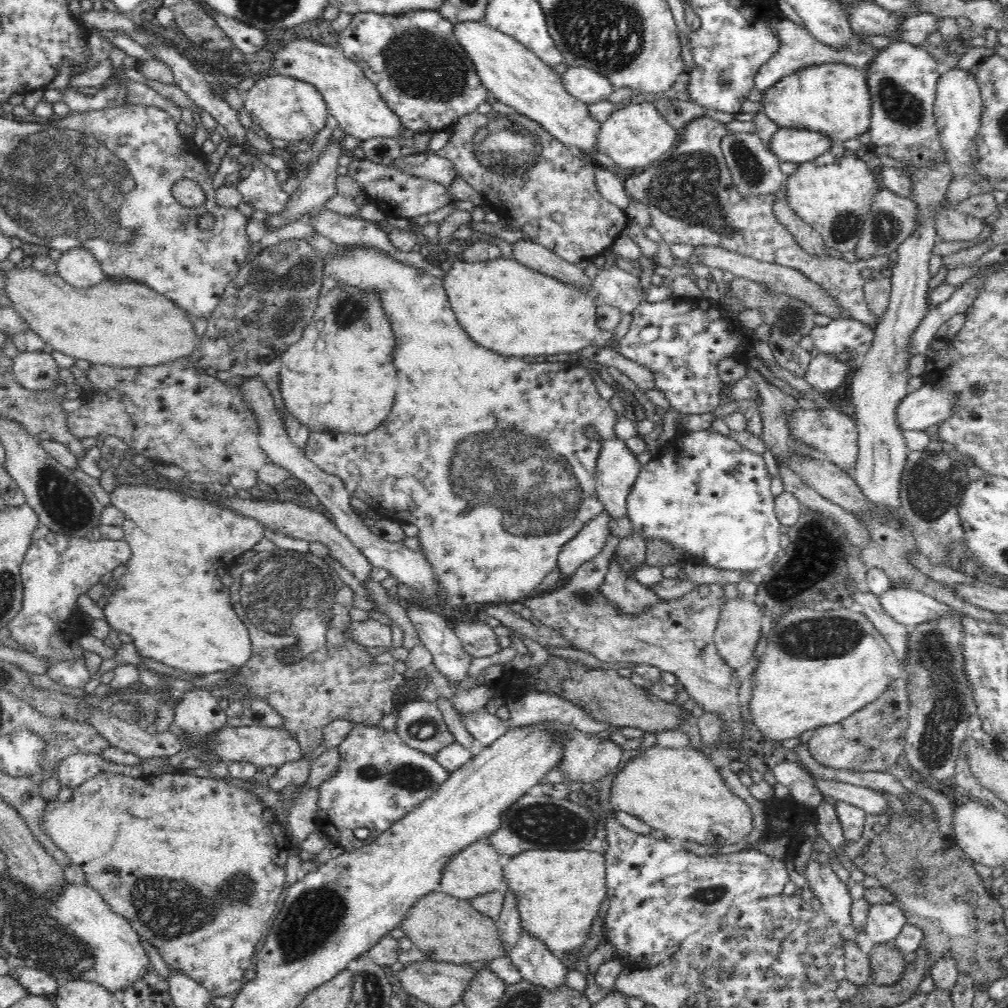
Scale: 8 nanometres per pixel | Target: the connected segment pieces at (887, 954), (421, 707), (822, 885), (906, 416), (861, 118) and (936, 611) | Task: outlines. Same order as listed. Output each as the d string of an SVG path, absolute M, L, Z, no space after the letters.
M892 944L876 945L869 952L872 982L894 984L904 974L904 953Z
M422 699L420 701L410 700L400 708L396 719L395 731L402 742L432 756L434 756L443 746L456 742L454 736L450 733L450 730L442 717L442 712L438 709L436 702Z
M813 856L806 864L805 876L810 890L820 900L821 907L830 921L836 925L840 935L846 942L857 943L859 933L852 925L851 916L853 900L848 885L834 873L832 864L822 864Z
M923 385L908 393L896 407L897 425L902 430L922 430L940 424L952 414L955 394Z
M824 63L781 78L763 92L761 105L780 128L814 130L835 143L852 140L869 130L872 95L865 70L844 63Z
M893 588L878 596L882 608L906 627L927 623L929 620L952 615L957 622L964 615L947 604L916 590Z

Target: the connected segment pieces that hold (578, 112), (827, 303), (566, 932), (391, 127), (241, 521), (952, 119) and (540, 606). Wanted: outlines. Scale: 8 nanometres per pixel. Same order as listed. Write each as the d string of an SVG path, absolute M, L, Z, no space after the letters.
M476 21L453 23L453 33L474 63L482 84L494 94L496 101L536 121L568 148L589 154L597 152L595 144L601 122L591 117L588 105L573 98L564 88L561 74L552 65L546 64L512 36L487 24Z
M700 245L694 247L693 254L694 256L698 256L698 260L704 264L704 266L709 266L710 269L721 268L723 271L732 272L736 278L748 278L754 282L762 283L769 288L770 291L776 291L779 294L798 298L805 304L808 304L817 314L827 315L832 319L847 318L847 320L854 320L852 317L844 315L842 307L836 303L836 299L834 299L831 294L828 294L824 288L812 282L799 270L780 266L776 263L762 262L755 258L747 257L717 246Z
M528 850L510 858L504 866L503 889L509 888L517 898L518 912L522 931L541 940L548 950L561 955L580 948L589 938L594 918L598 918L598 910L602 900L607 896L606 863L600 852L586 850L574 851L540 851Z
M294 38L284 48L280 48L272 58L272 70L276 74L300 79L320 91L328 107L328 113L339 122L339 128L359 140L376 137L398 139L400 146L414 146L414 139L400 137L400 128L404 127L401 118L392 112L380 96L376 85L366 78L364 71L344 56L340 47L330 47L325 42L318 44L306 38Z
M116 485L110 494L110 498L111 504L124 513L125 519L121 527L125 534L123 539L130 545L131 557L125 564L127 566L126 573L118 579L118 584L116 584L113 591L110 591L108 603L103 607L103 613L106 617L106 622L109 624L109 628L116 630L117 633L124 633L131 636L132 642L141 656L152 658L152 660L156 660L156 662L162 662L162 664L166 664L166 666L172 666L172 668L177 668L184 672L205 675L211 672L224 672L224 670L232 670L244 666L246 662L248 662L252 650L249 630L235 613L232 603L230 602L231 596L229 595L229 589L223 587L222 582L220 582L221 578L216 570L220 567L228 568L231 565L235 565L237 556L240 556L240 554L246 552L246 550L254 548L254 546L264 538L266 527L259 520L244 516L229 507L220 507L220 505L206 501L206 499L190 497L190 495L186 495L186 493L168 491L168 489Z
M944 69L941 70L937 91L935 94L935 128L938 129L942 150L953 172L951 183L945 192L945 199L957 202L966 200L983 192L978 187L976 180L980 179L980 173L974 169L974 150L976 150L976 136L980 130L980 120L984 111L984 102L980 94L976 77L969 70Z
M608 535L602 552L584 562L572 576L555 585L550 594L528 596L522 602L530 608L540 624L554 628L574 649L588 652L602 662L632 662L655 666L676 676L685 690L705 712L713 712L723 720L723 732L731 740L744 734L740 705L741 681L736 670L718 653L713 636L723 606L728 602L720 585L700 585L684 596L663 599L641 613L624 613L602 593L602 584L616 554L620 538Z

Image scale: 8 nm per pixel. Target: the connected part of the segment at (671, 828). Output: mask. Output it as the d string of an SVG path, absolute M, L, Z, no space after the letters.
M655 744L629 759L612 782L609 809L632 814L652 829L662 831L666 838L678 837L682 841L714 846L716 849L740 842L753 829L752 812L744 800L727 788L718 767L706 755L690 747L675 749Z

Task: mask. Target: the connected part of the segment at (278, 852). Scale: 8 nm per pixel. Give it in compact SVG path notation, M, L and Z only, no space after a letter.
M102 772L90 778L74 790L70 800L61 802L57 798L50 800L44 810L42 829L58 845L60 850L66 852L72 863L80 866L85 872L87 885L96 889L100 896L112 907L115 914L126 918L126 921L139 934L141 939L151 942L158 948L162 958L171 969L182 971L184 975L193 978L211 994L226 996L238 992L245 983L244 972L253 967L256 959L256 946L262 940L262 931L266 923L278 908L278 898L284 888L286 866L289 852L294 848L287 833L282 831L280 821L276 815L264 807L261 799L244 788L232 786L228 779L220 781L212 778L200 778L184 772L162 773L160 775L142 776L132 778L120 773Z

